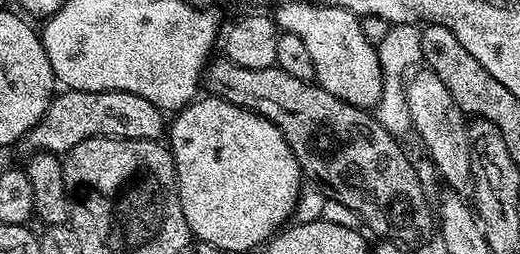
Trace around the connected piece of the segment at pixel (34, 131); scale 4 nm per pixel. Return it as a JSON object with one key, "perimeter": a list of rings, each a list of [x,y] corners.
{"perimeter":[[[68,89],[54,94],[53,100],[49,102],[49,107],[43,113],[43,117],[39,120],[32,129],[27,132],[23,140],[23,147],[26,147],[26,152],[29,153],[64,153],[69,151],[75,145],[79,145],[85,139],[98,139],[101,135],[108,135],[110,139],[155,139],[160,140],[167,131],[167,119],[161,108],[151,105],[151,101],[147,101],[143,97],[139,97],[135,93],[127,93],[126,91],[70,91]]]}

